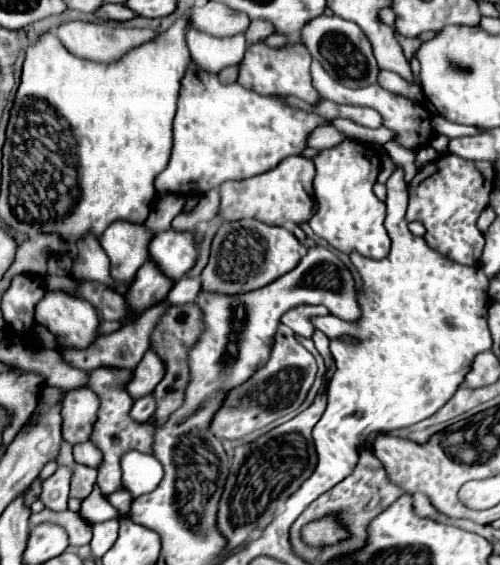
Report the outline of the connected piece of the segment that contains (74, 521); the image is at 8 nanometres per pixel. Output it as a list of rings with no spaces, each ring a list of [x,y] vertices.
[[[43,509],[41,513],[33,513],[31,515],[31,525],[39,525],[39,523],[57,523],[59,527],[65,529],[67,537],[69,537],[69,545],[87,545],[91,539],[91,525],[85,523],[79,513],[73,511],[61,511],[55,513],[51,509]]]

